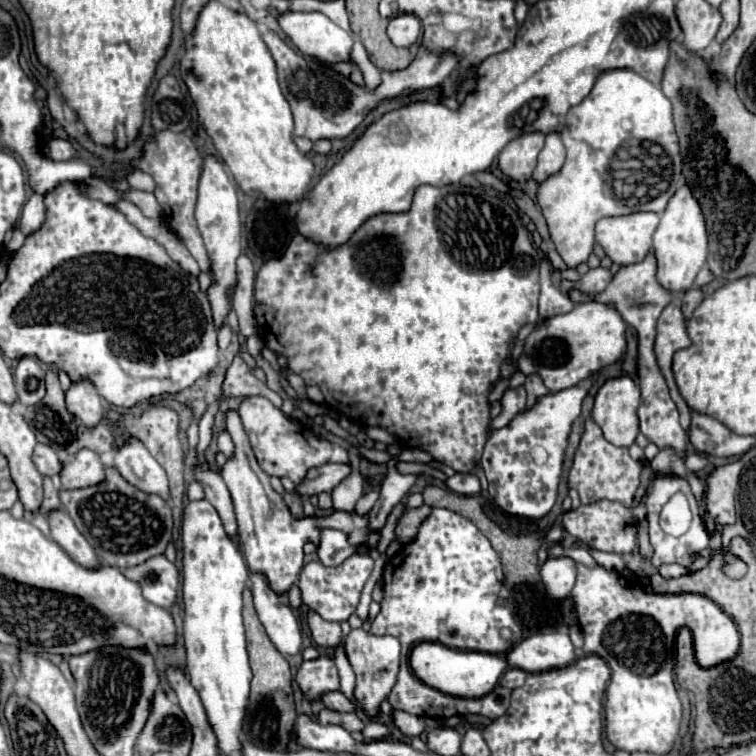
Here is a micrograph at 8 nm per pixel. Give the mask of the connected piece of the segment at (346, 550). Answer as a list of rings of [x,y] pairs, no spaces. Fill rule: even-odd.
[[[321,529],[317,557],[325,567],[341,565],[347,557],[355,553],[355,547],[349,545],[347,537],[337,529]]]

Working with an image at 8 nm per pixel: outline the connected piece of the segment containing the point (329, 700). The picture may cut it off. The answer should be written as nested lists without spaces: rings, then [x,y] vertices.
[[[331,691],[331,693],[323,693],[321,695],[321,701],[327,709],[333,709],[333,711],[355,711],[355,703],[349,701],[343,693],[339,691]]]

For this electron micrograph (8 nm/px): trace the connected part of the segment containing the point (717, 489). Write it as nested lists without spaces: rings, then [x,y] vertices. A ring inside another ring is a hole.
[[[741,461],[721,465],[711,473],[707,481],[705,503],[709,515],[717,525],[733,525],[737,519],[735,491],[737,491],[741,467],[743,467]]]

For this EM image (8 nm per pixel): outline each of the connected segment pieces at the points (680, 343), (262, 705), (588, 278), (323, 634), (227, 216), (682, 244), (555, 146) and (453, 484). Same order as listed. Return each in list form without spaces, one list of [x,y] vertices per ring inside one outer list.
[[[673,297],[673,301],[663,309],[657,321],[655,355],[657,355],[657,365],[667,381],[670,396],[677,406],[680,424],[685,430],[688,430],[690,426],[691,410],[678,391],[673,371],[671,371],[671,359],[675,351],[685,349],[689,345],[691,345],[691,339],[687,337],[685,317],[681,313],[681,299]]]
[[[247,589],[243,593],[243,619],[245,619],[245,629],[247,629],[247,651],[251,659],[251,669],[253,669],[253,681],[251,681],[251,705],[245,721],[245,735],[247,739],[263,749],[273,749],[273,751],[287,751],[287,745],[291,741],[291,731],[297,719],[295,711],[295,699],[293,699],[293,689],[291,689],[291,669],[287,659],[277,653],[277,647],[269,641],[257,613],[253,607],[253,597],[251,591]]]
[[[597,267],[597,269],[589,269],[585,275],[581,275],[579,281],[563,279],[559,287],[561,287],[563,295],[569,295],[573,289],[577,289],[577,291],[581,291],[585,295],[597,295],[597,293],[605,291],[605,287],[609,285],[611,279],[613,279],[613,275],[611,275],[609,269]]]
[[[309,611],[307,615],[307,623],[311,627],[313,633],[313,641],[321,647],[335,647],[341,641],[341,627],[339,623],[333,621],[325,621],[319,613]]]
[[[207,155],[203,159],[201,167],[201,177],[199,177],[199,197],[197,197],[197,207],[195,207],[195,219],[199,225],[199,231],[203,235],[207,253],[211,257],[211,267],[213,267],[213,285],[209,287],[209,301],[213,309],[213,319],[215,325],[221,327],[225,323],[225,317],[231,309],[227,289],[235,287],[237,277],[235,277],[235,261],[241,255],[241,245],[239,245],[239,231],[241,231],[241,219],[239,219],[239,199],[237,199],[237,189],[233,181],[229,179],[229,173],[225,165],[215,157]]]
[[[689,185],[677,189],[677,193],[669,199],[667,209],[661,215],[661,223],[653,235],[653,249],[659,263],[657,267],[659,283],[673,293],[691,289],[699,269],[705,265],[707,259],[707,229],[705,215],[701,213],[701,203],[693,197],[693,189],[689,189]]]
[[[549,133],[545,137],[545,147],[539,153],[539,161],[537,161],[533,179],[537,183],[543,183],[547,177],[551,177],[563,167],[563,161],[565,161],[565,147],[561,143],[561,137],[559,133]]]
[[[461,473],[447,477],[445,485],[459,495],[473,495],[473,493],[479,493],[479,489],[481,489],[479,479],[475,475],[461,475]]]

